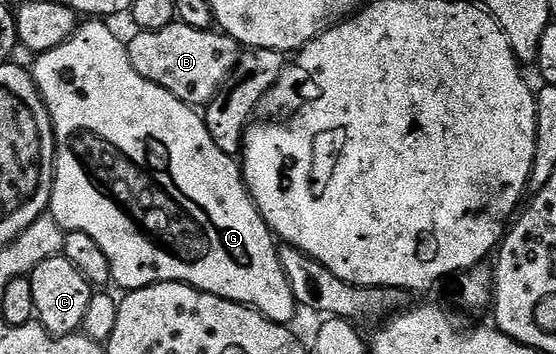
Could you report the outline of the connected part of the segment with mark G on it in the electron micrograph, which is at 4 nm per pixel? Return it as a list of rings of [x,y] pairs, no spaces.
[[[97,18],[86,19],[73,31],[71,38],[67,38],[67,42],[55,46],[55,50],[40,53],[31,69],[37,92],[49,111],[53,123],[53,140],[57,143],[57,158],[53,165],[53,193],[49,199],[48,211],[66,232],[82,232],[95,238],[99,250],[107,254],[112,283],[117,283],[121,290],[146,288],[152,284],[189,284],[200,292],[215,294],[236,304],[247,304],[276,324],[292,325],[292,320],[299,313],[299,305],[291,290],[291,282],[287,282],[287,274],[283,274],[278,241],[267,226],[263,214],[259,214],[247,190],[240,163],[234,157],[223,154],[219,146],[215,146],[215,138],[211,138],[202,113],[196,107],[175,98],[175,94],[163,90],[163,86],[155,86],[155,82],[143,78],[143,74],[139,74],[139,70],[131,66],[126,41],[121,41],[105,24],[108,23]]]

